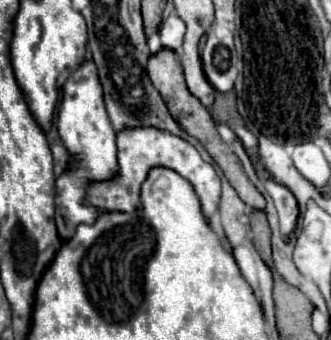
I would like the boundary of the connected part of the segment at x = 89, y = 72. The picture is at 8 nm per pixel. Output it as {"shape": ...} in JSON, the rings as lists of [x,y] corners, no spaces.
{"shape":[[[84,61],[68,77],[62,89],[62,103],[58,109],[58,133],[72,157],[72,165],[56,179],[56,227],[64,241],[72,239],[80,223],[94,223],[98,217],[96,207],[84,207],[84,193],[90,181],[110,179],[116,169],[116,131],[108,121],[104,109],[104,93],[100,89],[100,79],[96,73],[96,63]]]}

